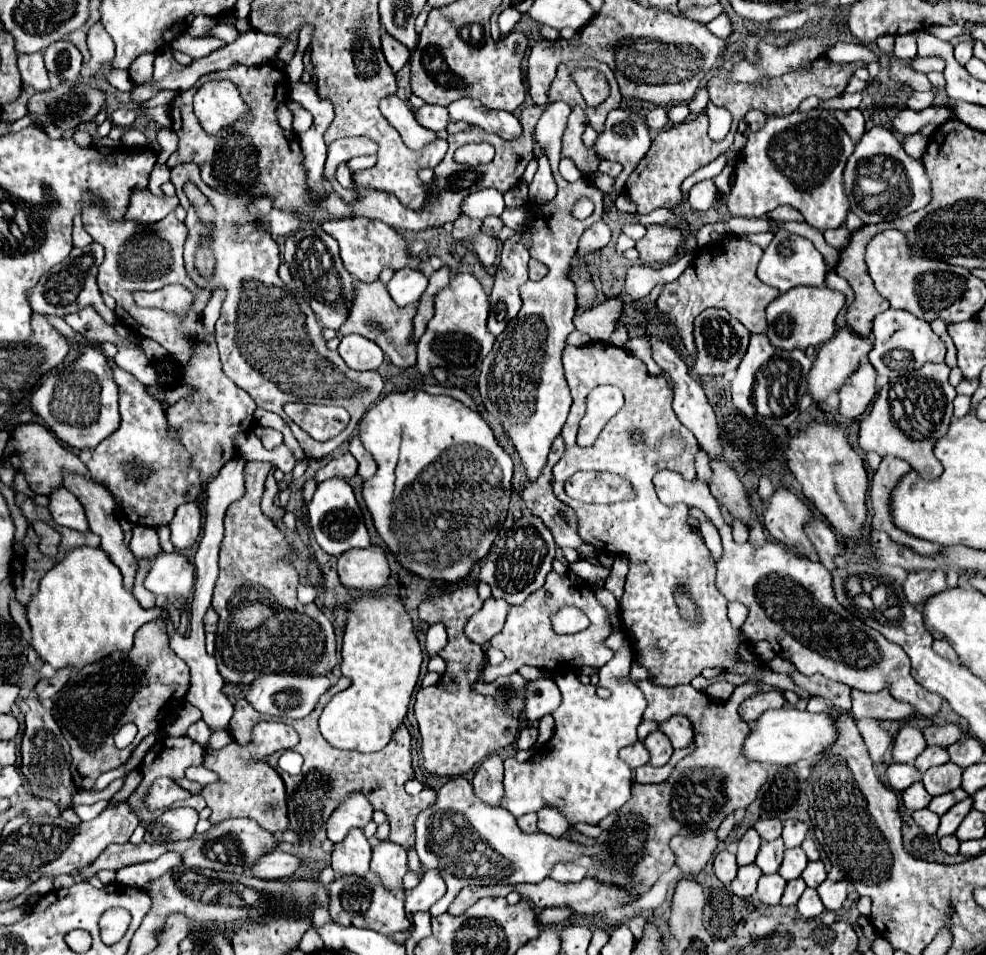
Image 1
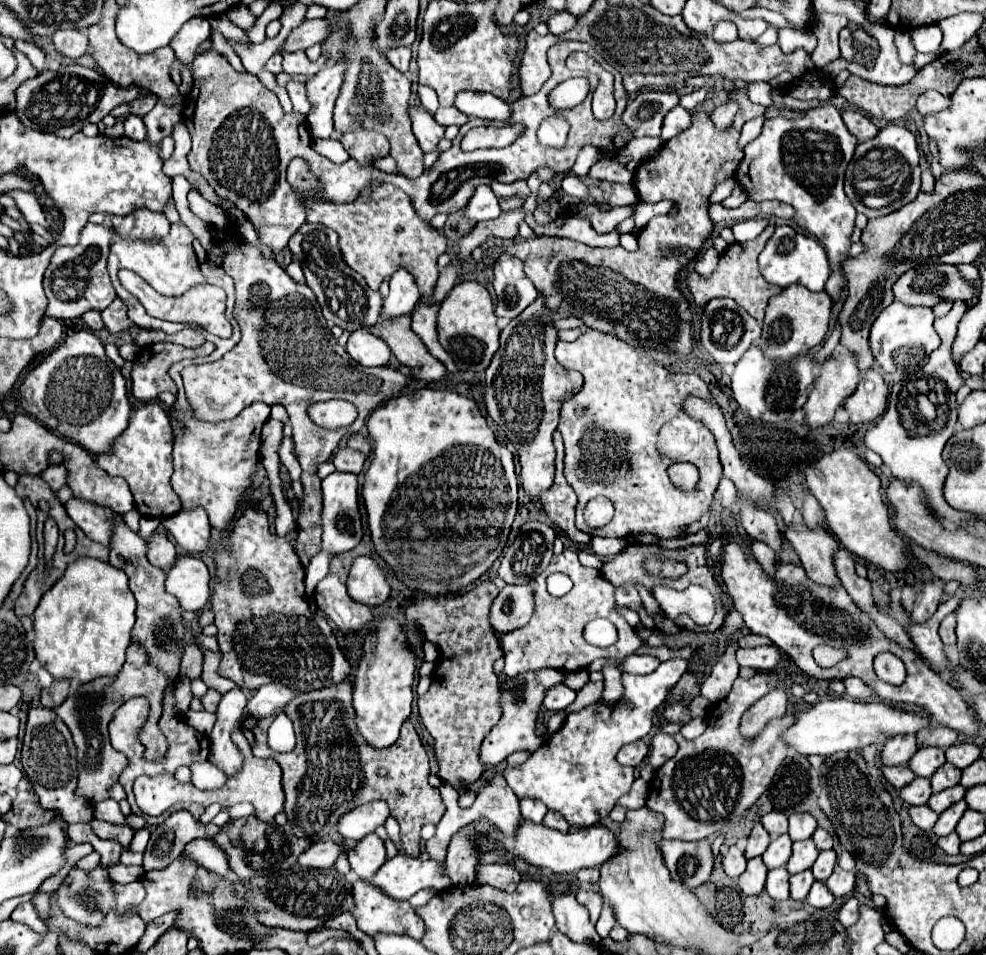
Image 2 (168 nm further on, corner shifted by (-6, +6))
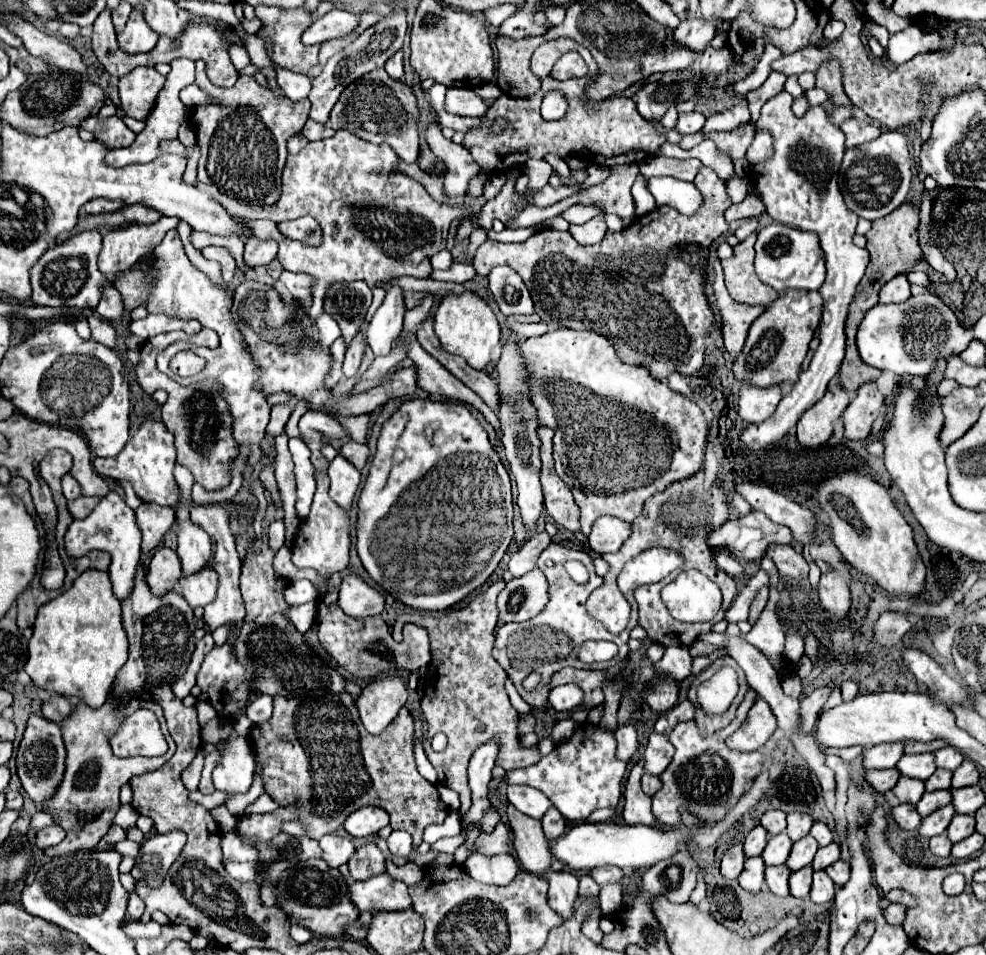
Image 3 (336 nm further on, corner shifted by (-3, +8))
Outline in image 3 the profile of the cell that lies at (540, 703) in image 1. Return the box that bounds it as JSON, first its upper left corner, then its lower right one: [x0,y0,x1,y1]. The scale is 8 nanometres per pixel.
[550,683,584,711]

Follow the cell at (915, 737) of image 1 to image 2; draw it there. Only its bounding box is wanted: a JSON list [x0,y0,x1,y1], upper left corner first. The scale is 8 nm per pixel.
[881,733,919,765]

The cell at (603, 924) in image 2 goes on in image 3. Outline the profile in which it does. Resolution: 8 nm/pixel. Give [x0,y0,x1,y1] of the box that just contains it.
[600,883,622,919]

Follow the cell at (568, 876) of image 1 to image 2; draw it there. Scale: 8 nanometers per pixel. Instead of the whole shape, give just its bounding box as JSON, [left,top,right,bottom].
[577,867,599,883]

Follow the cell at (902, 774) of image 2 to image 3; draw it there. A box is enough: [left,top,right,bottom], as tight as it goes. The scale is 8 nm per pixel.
[864,769,900,793]

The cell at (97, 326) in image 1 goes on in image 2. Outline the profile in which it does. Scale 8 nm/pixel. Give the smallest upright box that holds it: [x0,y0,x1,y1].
[81,311,103,331]

